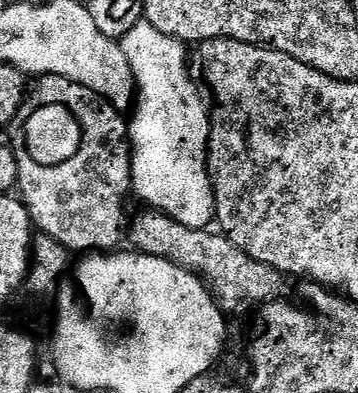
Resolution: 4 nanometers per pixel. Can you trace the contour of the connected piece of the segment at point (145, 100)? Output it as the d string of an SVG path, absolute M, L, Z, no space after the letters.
M145 22L137 24L132 30L128 30L126 37L120 41L124 54L127 55L128 63L131 66L137 84L136 107L133 109L134 120L129 121L130 126L130 147L132 149L132 159L130 162L130 183L132 185L133 195L139 196L143 200L147 209L155 212L163 212L166 216L171 216L176 222L180 222L189 228L209 229L215 223L214 214L214 187L210 184L210 170L208 167L208 149L210 147L210 118L212 115L211 105L208 103L207 97L204 95L203 89L200 87L199 81L190 77L190 64L186 61L187 45L183 41L172 38L168 34L162 34L160 30L156 30L156 26Z

